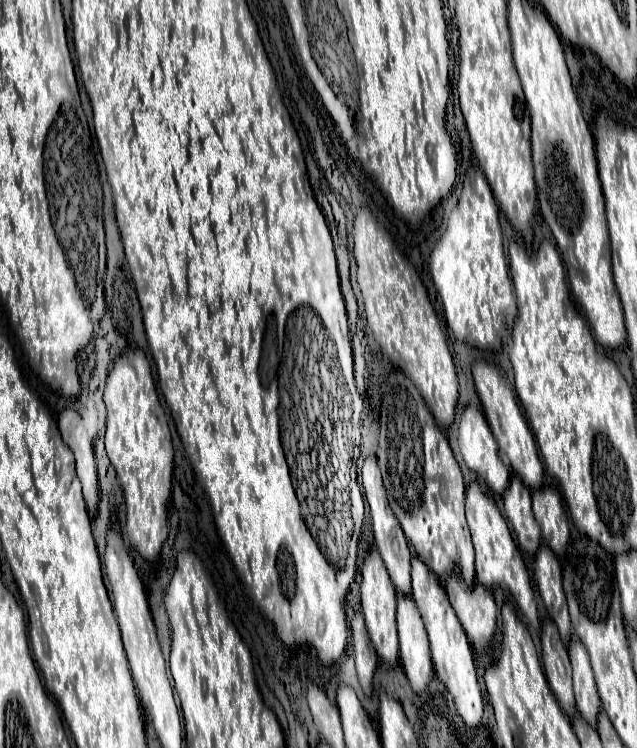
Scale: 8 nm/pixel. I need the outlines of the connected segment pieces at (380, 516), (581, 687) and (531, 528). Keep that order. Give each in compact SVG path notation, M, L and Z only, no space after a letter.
M369 457L365 459L363 463L363 469L361 469L361 483L363 483L363 489L365 489L365 497L367 497L367 503L369 503L369 509L371 509L371 521L373 521L373 535L375 535L375 545L383 557L383 563L387 567L387 573L395 585L395 589L403 595L409 595L411 593L411 549L405 541L405 535L403 535L403 529L399 525L399 521L395 519L393 511L389 509L389 501L387 501L387 493L385 493L385 487L383 487L383 481L381 481L381 471L379 471L379 465L377 465L377 459L375 457Z
M571 635L567 649L569 649L571 665L573 665L573 689L575 689L577 711L589 725L595 727L601 701L599 701L597 687L595 687L589 655L585 653L585 647L581 645L577 635Z
M515 475L509 483L509 489L503 493L503 509L519 547L531 555L537 553L541 543L541 531L531 511L529 491L525 489L525 485L521 485L521 479Z

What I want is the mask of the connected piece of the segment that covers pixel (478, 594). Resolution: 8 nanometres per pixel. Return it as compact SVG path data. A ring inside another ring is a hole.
M457 577L445 581L445 591L473 649L489 647L497 629L497 607L493 595L477 583L473 589L465 589Z

